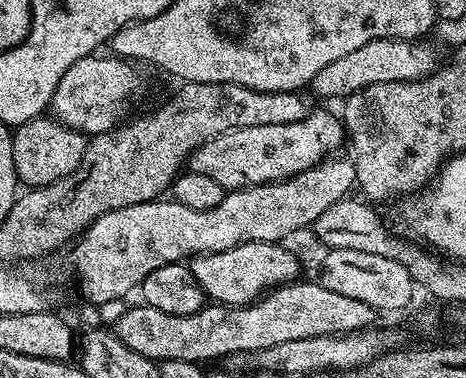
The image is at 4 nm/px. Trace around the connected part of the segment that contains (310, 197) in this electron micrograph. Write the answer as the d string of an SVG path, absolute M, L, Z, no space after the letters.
M332 156L328 160L324 160L323 163L317 164L315 168L311 170L303 171L297 176L293 176L290 179L279 180L275 183L256 184L255 187L232 189L226 193L226 196L214 209L210 210L191 210L189 206L184 206L183 203L179 203L172 198L162 198L159 200L152 200L151 202L136 203L134 206L121 207L119 210L109 211L105 215L101 215L96 222L90 228L85 229L76 240L73 241L71 247L68 249L69 260L73 263L73 272L77 275L77 284L81 287L81 292L90 300L93 304L105 304L113 300L117 300L127 295L131 290L136 291L142 281L151 274L154 270L159 269L161 266L180 263L190 256L201 255L203 253L219 253L223 250L234 249L235 246L245 245L251 241L271 241L273 243L280 243L287 240L291 234L295 233L299 228L311 225L311 227L318 223L320 216L323 212L327 211L333 204L344 200L350 195L351 190L356 187L357 181L357 167L352 159L343 160L341 156Z

